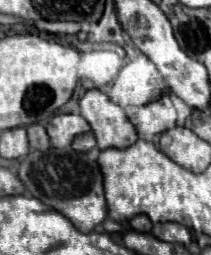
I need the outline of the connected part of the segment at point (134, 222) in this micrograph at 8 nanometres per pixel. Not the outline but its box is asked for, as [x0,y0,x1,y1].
[128,214,152,232]

